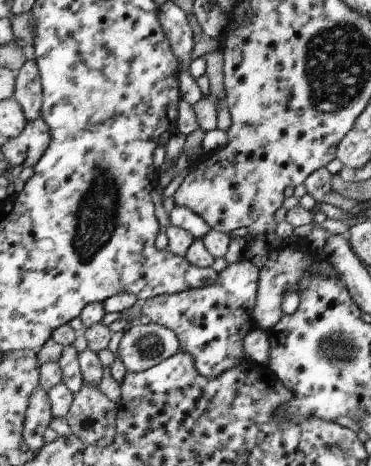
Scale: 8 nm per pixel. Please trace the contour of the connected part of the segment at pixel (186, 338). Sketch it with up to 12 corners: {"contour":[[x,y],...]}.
{"contour":[[260,268],[210,286],[147,299],[203,376],[245,357]]}

